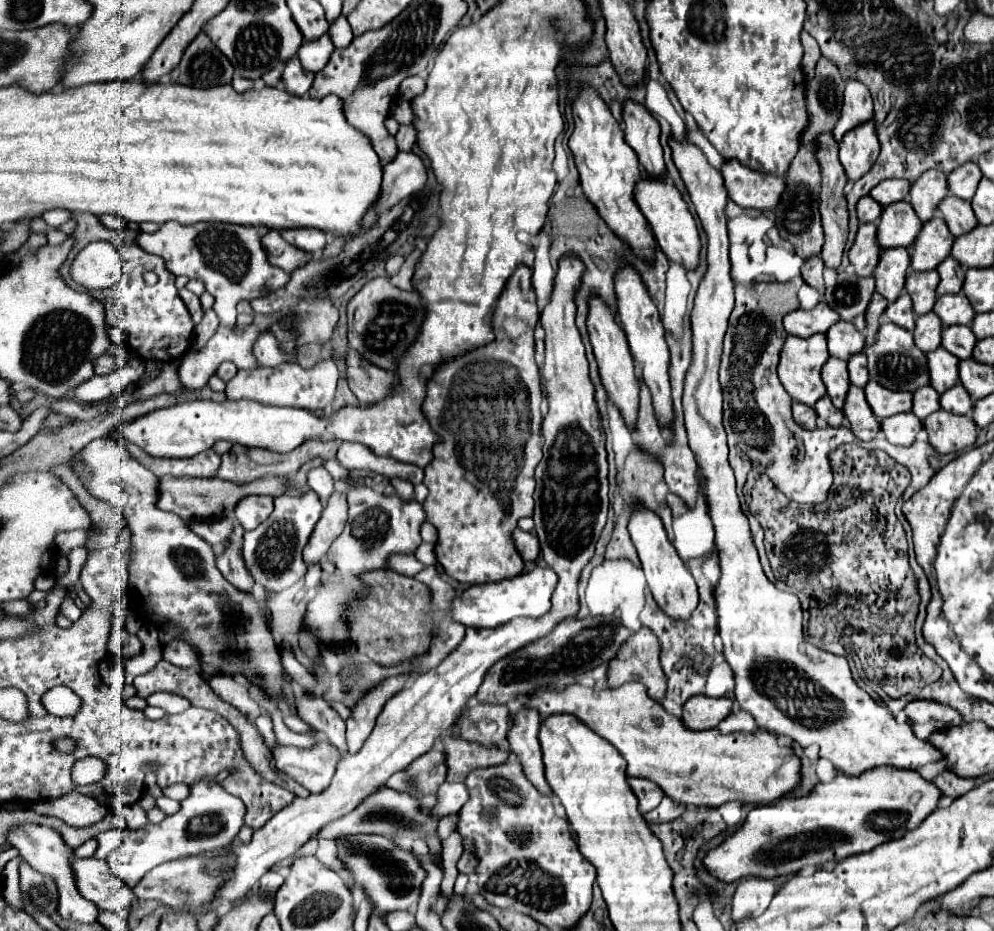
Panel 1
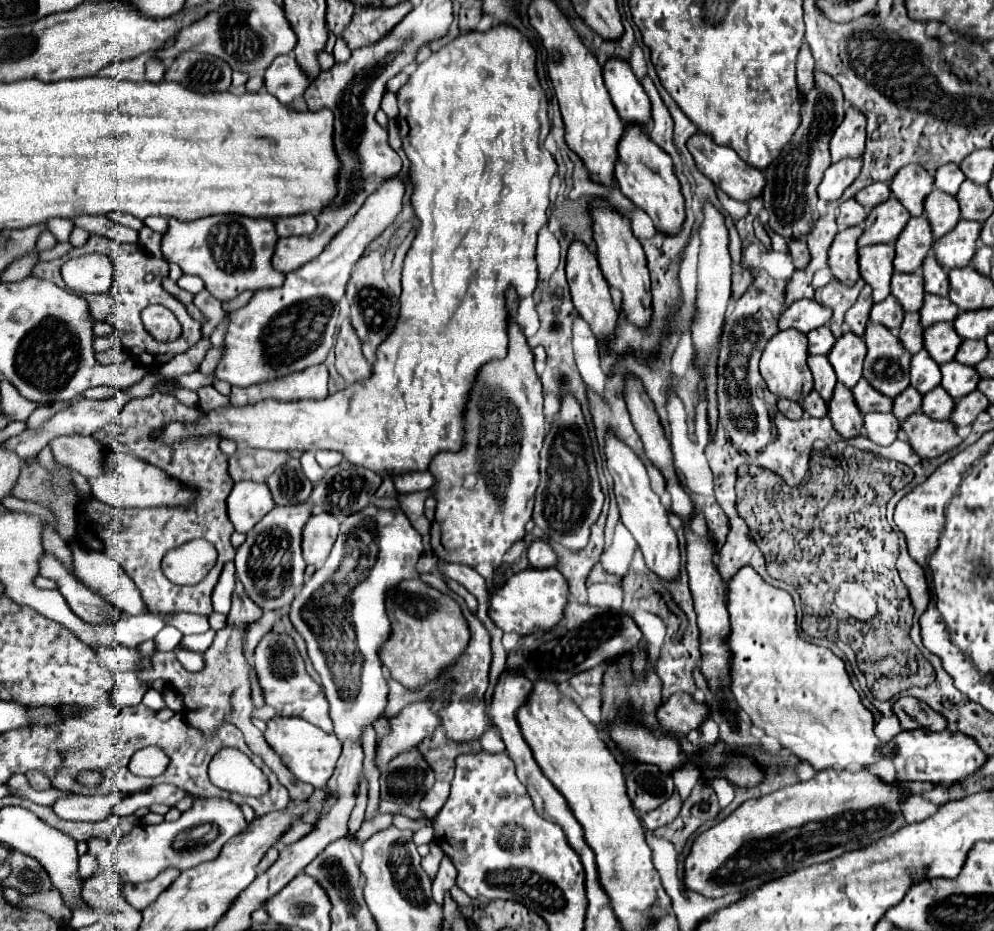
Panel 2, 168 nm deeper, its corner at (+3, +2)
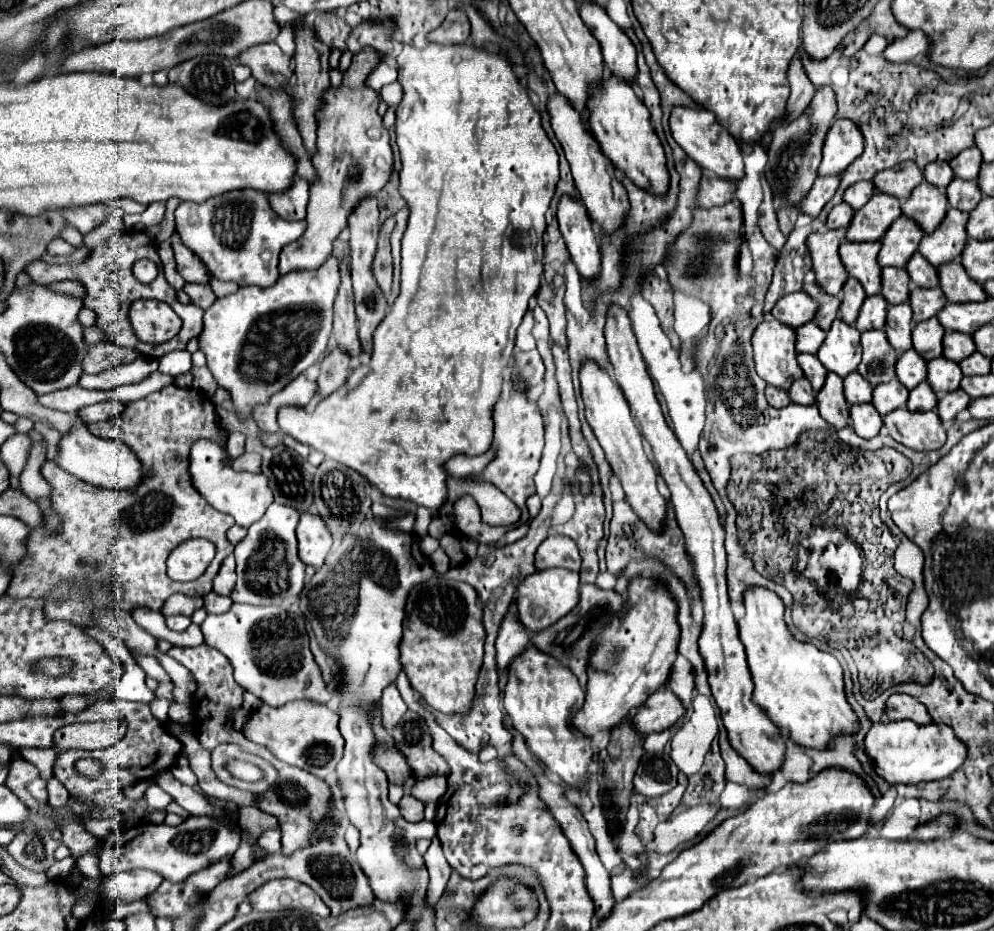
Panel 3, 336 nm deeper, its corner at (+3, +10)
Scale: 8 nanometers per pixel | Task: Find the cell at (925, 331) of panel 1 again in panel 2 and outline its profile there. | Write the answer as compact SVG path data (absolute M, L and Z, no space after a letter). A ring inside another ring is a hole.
M905 313L905 319L903 319L901 331L899 331L899 341L911 355L915 355L919 349L923 349L921 333L923 333L923 329L919 325L919 313Z

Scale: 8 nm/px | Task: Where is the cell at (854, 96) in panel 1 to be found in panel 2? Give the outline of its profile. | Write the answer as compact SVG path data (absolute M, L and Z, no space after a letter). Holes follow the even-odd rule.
M847 109L843 123L831 137L831 161L837 163L845 157L859 159L865 149L865 117L857 109Z

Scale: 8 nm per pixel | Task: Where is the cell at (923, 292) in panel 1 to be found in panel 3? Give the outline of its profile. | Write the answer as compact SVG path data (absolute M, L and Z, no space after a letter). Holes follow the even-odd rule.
M883 267L883 297L895 305L895 303L907 303L907 297L909 297L909 283L911 279L907 277L907 271L905 269L899 269L899 267Z

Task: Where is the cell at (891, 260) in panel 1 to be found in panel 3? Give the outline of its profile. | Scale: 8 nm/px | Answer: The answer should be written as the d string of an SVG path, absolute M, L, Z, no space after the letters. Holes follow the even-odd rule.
M843 241L843 245L839 247L839 255L841 255L841 261L843 261L847 273L861 281L867 295L877 295L881 289L881 277L879 277L881 267L877 263L879 245L881 245L881 241L875 241L875 243Z

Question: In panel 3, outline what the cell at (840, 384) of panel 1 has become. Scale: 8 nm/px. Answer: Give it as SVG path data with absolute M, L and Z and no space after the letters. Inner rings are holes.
M801 353L797 357L797 361L799 361L805 377L811 381L813 391L819 393L819 389L823 387L823 381L827 379L827 369L823 367L823 363L819 363L817 355L807 355L807 353Z

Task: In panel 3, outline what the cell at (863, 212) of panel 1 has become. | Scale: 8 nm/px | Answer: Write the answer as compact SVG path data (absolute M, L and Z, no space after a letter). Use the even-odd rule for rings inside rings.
M839 203L829 211L827 217L827 227L829 229L839 229L839 227L847 227L851 223L851 217L855 215L855 211L851 209L851 205L847 203Z

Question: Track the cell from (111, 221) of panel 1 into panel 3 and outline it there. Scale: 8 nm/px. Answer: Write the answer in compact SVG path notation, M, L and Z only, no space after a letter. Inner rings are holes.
M119 199L119 201L115 201L115 205L121 207L125 213L141 213L141 211L147 209L145 205L141 205L141 203L133 201L133 199Z

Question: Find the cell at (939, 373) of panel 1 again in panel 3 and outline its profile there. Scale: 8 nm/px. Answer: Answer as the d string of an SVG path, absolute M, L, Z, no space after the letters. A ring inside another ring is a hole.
M915 349L905 351L897 361L897 379L907 389L915 389L921 381L927 379L927 361L923 361Z

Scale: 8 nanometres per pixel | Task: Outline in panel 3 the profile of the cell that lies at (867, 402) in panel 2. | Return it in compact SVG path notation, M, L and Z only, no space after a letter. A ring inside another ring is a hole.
M853 371L847 379L843 379L843 389L845 389L845 399L847 399L851 405L871 403L873 387L871 387L869 381L865 381L857 371Z

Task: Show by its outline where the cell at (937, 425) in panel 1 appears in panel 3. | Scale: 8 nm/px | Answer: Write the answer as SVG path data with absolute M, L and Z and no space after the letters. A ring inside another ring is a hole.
M899 407L887 413L883 423L895 441L915 451L941 449L947 439L947 431L935 411L909 411L907 407Z

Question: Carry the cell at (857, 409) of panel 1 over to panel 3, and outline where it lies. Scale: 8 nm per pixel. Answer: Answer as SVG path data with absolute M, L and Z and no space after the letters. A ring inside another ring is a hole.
M835 373L827 375L823 389L817 393L817 407L821 417L835 429L849 425L849 403L843 397L843 379Z

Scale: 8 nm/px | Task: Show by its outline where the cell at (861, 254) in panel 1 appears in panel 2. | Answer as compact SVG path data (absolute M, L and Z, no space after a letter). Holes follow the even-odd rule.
M847 227L839 231L829 247L829 267L833 277L843 285L851 287L859 281L859 267L857 267L857 239L863 233L861 227Z

